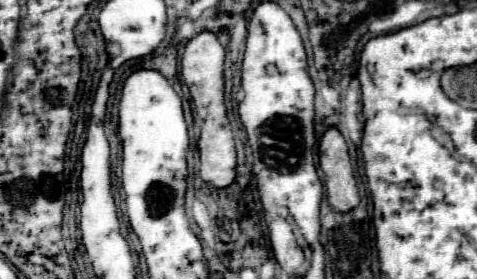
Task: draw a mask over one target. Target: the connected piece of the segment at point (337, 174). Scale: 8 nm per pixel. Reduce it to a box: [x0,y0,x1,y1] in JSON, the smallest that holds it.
[319,128,359,212]

